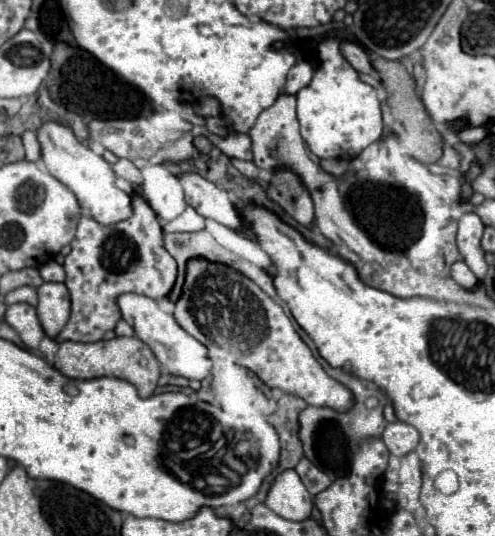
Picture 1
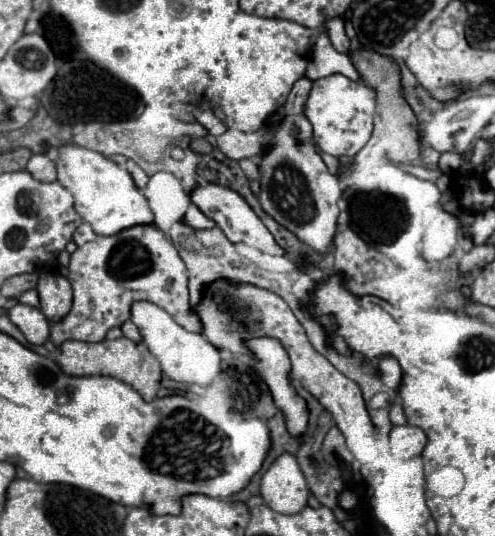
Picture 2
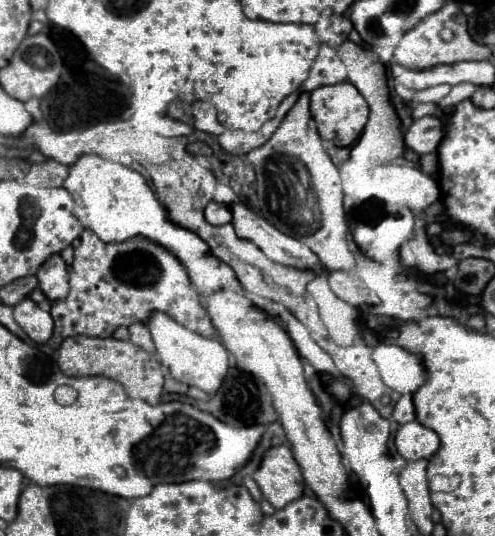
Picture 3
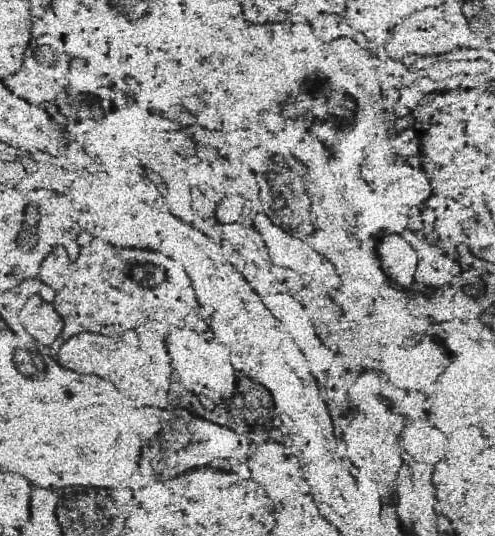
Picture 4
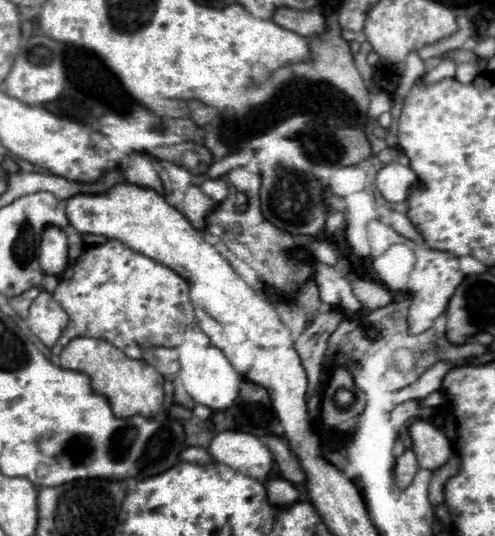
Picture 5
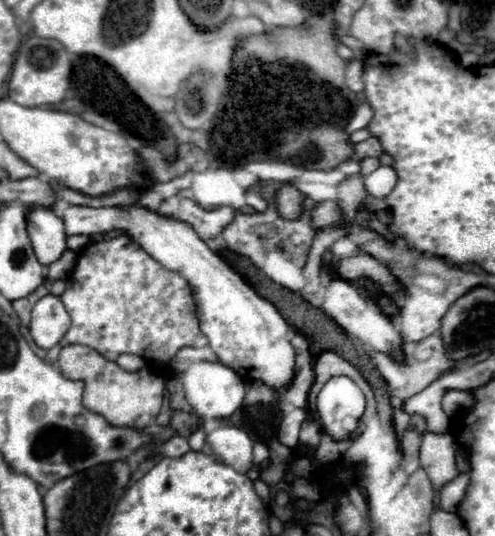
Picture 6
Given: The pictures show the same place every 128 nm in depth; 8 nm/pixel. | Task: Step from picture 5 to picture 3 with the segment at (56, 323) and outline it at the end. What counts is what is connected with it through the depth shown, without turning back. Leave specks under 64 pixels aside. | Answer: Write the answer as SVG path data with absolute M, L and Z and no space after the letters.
M24 298L14 306L14 318L28 338L36 344L44 344L52 336L52 316L48 310L34 304L30 298Z

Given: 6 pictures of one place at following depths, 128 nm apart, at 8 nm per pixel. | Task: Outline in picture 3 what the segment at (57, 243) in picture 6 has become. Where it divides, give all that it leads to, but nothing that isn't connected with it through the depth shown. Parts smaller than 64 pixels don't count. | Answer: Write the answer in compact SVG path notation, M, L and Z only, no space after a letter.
M60 254L52 256L52 260L46 260L40 266L36 278L38 278L40 290L44 292L50 304L64 300L68 296L68 270Z

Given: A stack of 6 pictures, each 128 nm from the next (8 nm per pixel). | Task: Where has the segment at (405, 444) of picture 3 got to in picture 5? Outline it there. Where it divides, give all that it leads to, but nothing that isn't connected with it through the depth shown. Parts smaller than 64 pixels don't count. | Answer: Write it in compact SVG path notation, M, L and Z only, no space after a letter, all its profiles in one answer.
M418 418L414 420L408 432L412 438L412 448L416 452L420 468L438 470L442 464L446 464L446 460L452 454L452 446L440 428L436 428L428 420Z

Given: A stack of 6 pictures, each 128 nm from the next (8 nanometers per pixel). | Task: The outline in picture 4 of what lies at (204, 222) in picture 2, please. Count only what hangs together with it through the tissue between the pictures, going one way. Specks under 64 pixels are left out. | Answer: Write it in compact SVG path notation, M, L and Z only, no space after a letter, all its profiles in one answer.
M232 194L220 200L218 208L216 208L216 220L222 224L230 224L236 222L242 216L242 196L240 194Z

